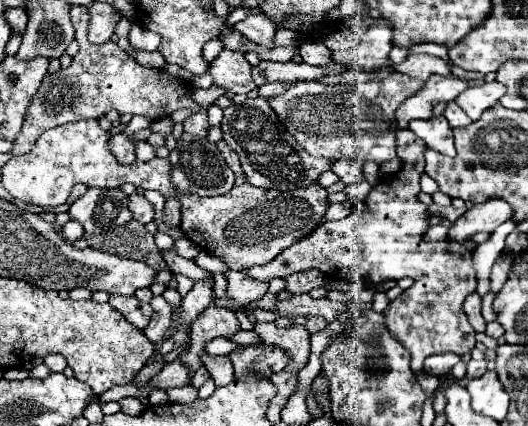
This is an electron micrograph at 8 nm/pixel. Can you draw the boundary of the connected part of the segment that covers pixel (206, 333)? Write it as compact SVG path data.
M214 303L190 325L192 329L192 335L190 335L190 349L180 355L180 359L192 369L196 371L202 361L198 359L200 357L200 351L202 347L214 339L214 337L232 337L240 331L240 323L236 319L236 313L234 311L228 311L228 309L220 309L216 307Z

